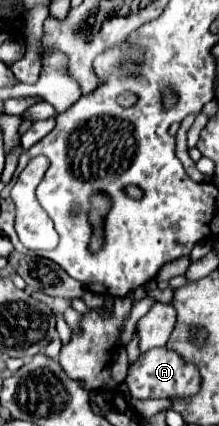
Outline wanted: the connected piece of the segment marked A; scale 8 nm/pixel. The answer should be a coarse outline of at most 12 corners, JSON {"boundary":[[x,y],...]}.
{"boundary":[[155,347],[129,367],[135,399],[191,397],[201,375],[177,351]]}

